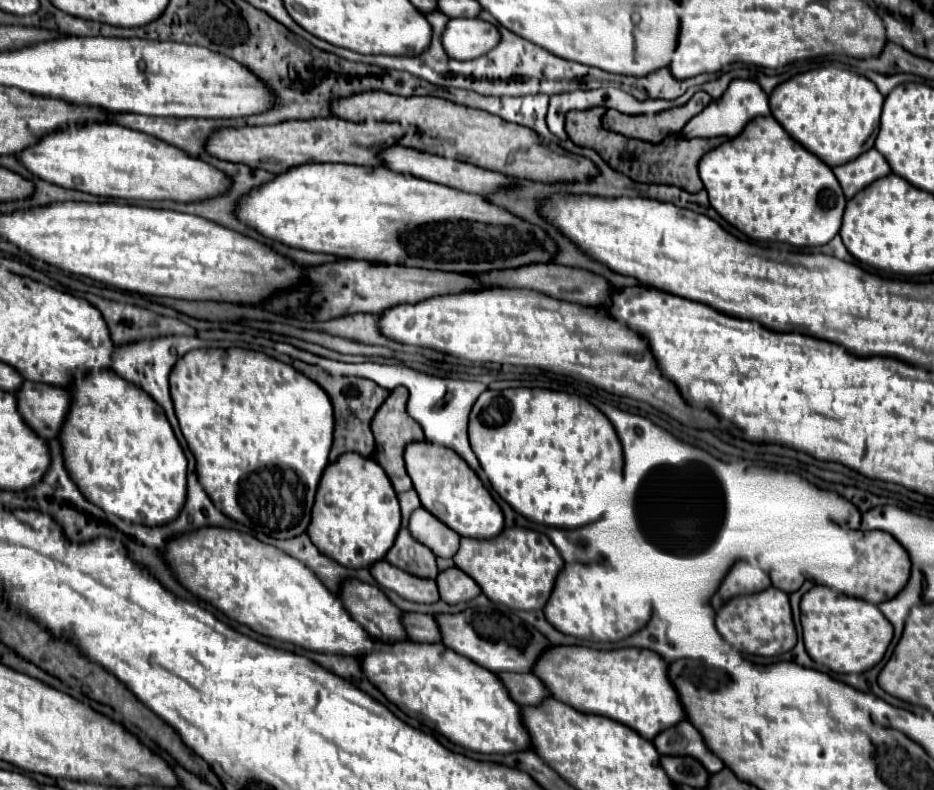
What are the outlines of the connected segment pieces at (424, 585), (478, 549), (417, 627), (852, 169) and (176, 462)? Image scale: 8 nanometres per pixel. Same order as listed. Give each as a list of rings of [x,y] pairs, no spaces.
[[[387,561],[375,563],[371,569],[371,575],[379,583],[379,587],[391,589],[407,601],[413,601],[413,603],[437,603],[439,601],[439,591],[433,581],[417,579],[417,577],[393,567]]]
[[[521,527],[503,529],[503,533],[495,539],[463,537],[453,561],[461,571],[477,581],[481,591],[493,603],[503,603],[509,609],[521,611],[537,611],[547,605],[555,587],[555,579],[565,565],[547,535]]]
[[[405,613],[405,629],[411,641],[415,643],[441,643],[439,623],[433,615],[421,613]]]
[[[869,149],[863,155],[859,155],[857,159],[835,167],[833,173],[835,173],[837,181],[841,183],[845,197],[851,199],[857,191],[869,187],[869,183],[889,175],[891,167],[879,151]]]
[[[91,371],[73,383],[69,419],[61,429],[65,467],[79,491],[109,515],[147,527],[171,523],[185,507],[187,459],[163,409],[139,387],[113,371]]]

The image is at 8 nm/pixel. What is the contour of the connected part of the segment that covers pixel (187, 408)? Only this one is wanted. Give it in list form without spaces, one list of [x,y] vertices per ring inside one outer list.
[[[231,347],[231,349],[195,349],[189,351],[185,357],[181,357],[169,377],[171,383],[171,395],[173,395],[173,405],[175,405],[175,415],[179,419],[179,427],[183,437],[187,439],[187,445],[191,449],[191,453],[197,459],[197,475],[199,475],[199,483],[205,487],[205,493],[213,499],[215,507],[219,511],[223,511],[229,519],[241,523],[247,529],[253,529],[257,533],[269,535],[273,539],[293,539],[301,533],[307,531],[309,523],[311,523],[311,507],[315,501],[315,491],[319,485],[319,479],[329,463],[329,451],[333,445],[333,405],[329,401],[329,397],[325,395],[325,391],[321,391],[321,387],[317,387],[317,383],[313,383],[311,379],[307,379],[305,375],[301,375],[299,371],[295,371],[291,365],[285,365],[265,353],[259,351],[249,351],[249,349],[239,349],[239,347]]]

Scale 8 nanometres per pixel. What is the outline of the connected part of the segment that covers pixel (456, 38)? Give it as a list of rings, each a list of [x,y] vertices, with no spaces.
[[[451,19],[441,35],[445,53],[467,61],[489,53],[499,43],[499,31],[481,19]]]

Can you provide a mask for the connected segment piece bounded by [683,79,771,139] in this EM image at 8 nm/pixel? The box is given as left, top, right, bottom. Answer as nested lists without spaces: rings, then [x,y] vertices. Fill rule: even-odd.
[[[733,79],[727,87],[727,91],[723,93],[721,99],[715,99],[709,103],[709,107],[705,107],[705,111],[701,111],[701,115],[695,115],[683,129],[685,137],[735,137],[739,135],[745,125],[759,117],[759,115],[769,115],[769,101],[765,91],[755,83],[755,81],[747,81],[747,79]]]

